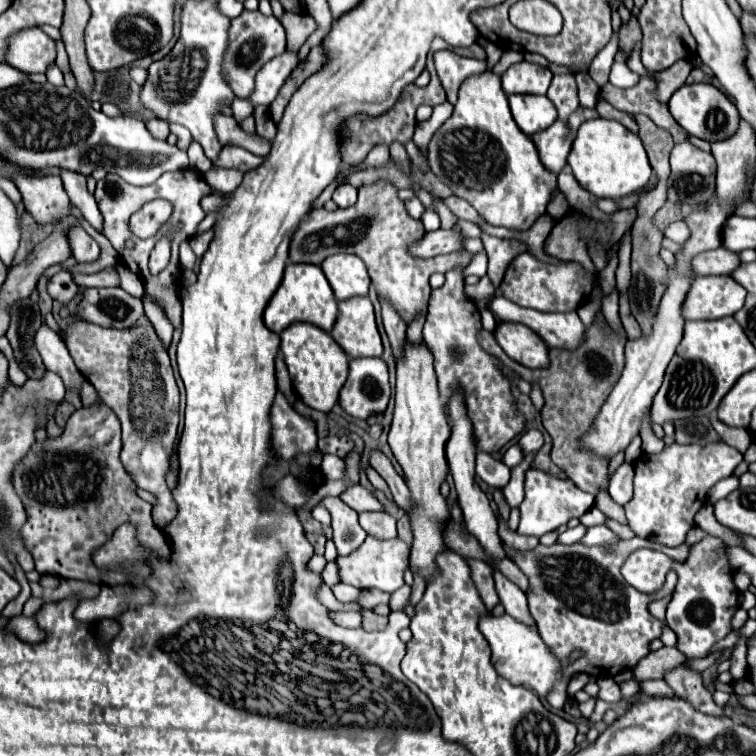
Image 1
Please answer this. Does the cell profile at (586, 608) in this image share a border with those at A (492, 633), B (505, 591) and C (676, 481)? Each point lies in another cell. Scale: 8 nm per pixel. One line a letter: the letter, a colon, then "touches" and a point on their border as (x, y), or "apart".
A: touches (551, 651)
B: touches (529, 610)
C: touches (659, 541)

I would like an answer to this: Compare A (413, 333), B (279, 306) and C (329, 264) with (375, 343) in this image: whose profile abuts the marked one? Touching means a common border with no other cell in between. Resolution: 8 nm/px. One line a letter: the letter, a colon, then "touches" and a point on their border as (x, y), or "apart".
A: apart
B: touches (336, 316)
C: touches (352, 297)

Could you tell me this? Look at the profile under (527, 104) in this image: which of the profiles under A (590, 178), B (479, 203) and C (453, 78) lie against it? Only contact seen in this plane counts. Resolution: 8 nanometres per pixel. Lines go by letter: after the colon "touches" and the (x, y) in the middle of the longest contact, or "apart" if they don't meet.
A: apart
B: touches (515, 120)
C: apart

